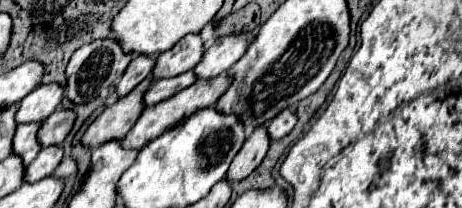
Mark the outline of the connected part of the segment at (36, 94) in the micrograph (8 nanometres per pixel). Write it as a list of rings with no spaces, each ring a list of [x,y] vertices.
[[[48,83],[36,87],[20,101],[20,109],[16,113],[16,123],[34,123],[50,117],[62,103],[66,87],[60,83]]]

